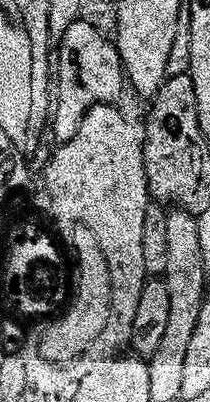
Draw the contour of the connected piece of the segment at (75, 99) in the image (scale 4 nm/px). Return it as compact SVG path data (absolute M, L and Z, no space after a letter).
M78 20L67 28L63 40L59 44L58 52L55 54L55 105L51 110L51 134L58 139L58 143L70 142L79 132L79 124L83 124L87 112L96 106L108 106L116 103L116 98L124 90L127 90L127 75L125 65L121 63L121 54L117 51L117 43L112 37L104 38L97 26L92 26L86 20Z

